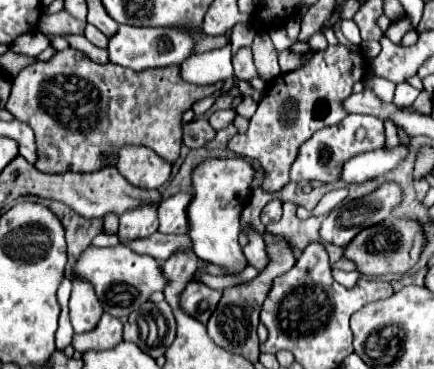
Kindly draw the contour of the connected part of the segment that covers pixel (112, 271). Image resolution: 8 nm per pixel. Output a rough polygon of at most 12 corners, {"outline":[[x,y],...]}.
{"outline":[[124,244],[86,248],[72,268],[104,312],[130,316],[166,284]]}

